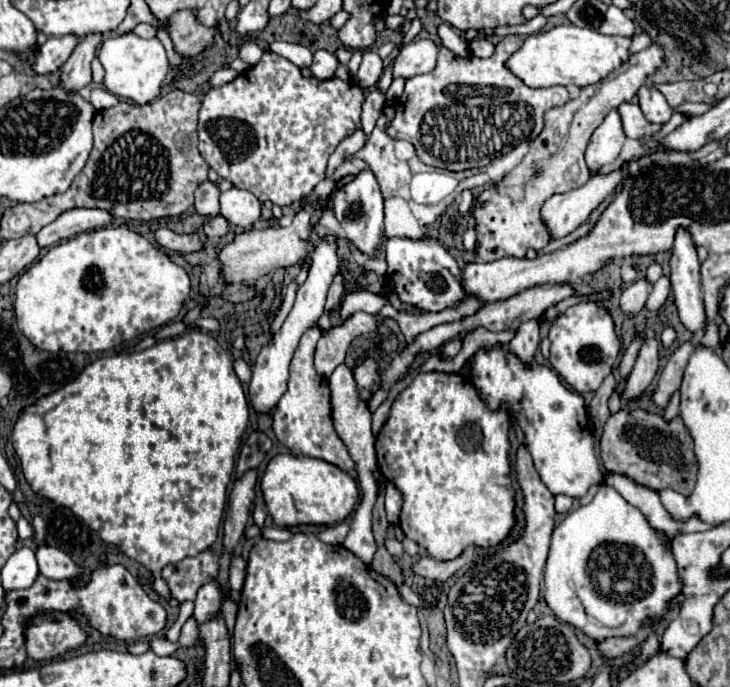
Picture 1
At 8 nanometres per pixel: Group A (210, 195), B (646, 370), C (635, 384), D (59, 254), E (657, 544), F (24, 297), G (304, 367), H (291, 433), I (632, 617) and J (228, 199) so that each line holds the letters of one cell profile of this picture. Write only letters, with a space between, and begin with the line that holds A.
A
B C
D F
E I
G H
J

